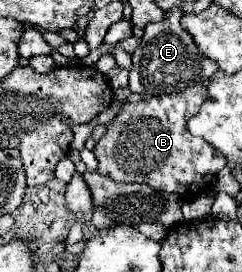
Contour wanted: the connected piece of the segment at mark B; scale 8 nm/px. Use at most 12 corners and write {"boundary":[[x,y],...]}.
{"boundary":[[207,88],[123,104],[97,172],[181,198],[225,158],[185,128]]}

